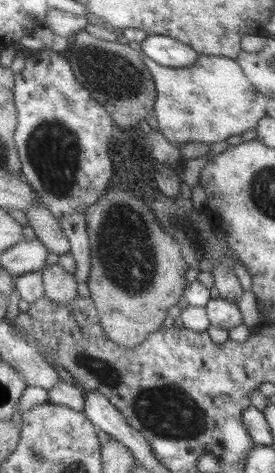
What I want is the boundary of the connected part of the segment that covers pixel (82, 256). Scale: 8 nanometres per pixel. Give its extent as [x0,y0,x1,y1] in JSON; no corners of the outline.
[60,210,90,282]

